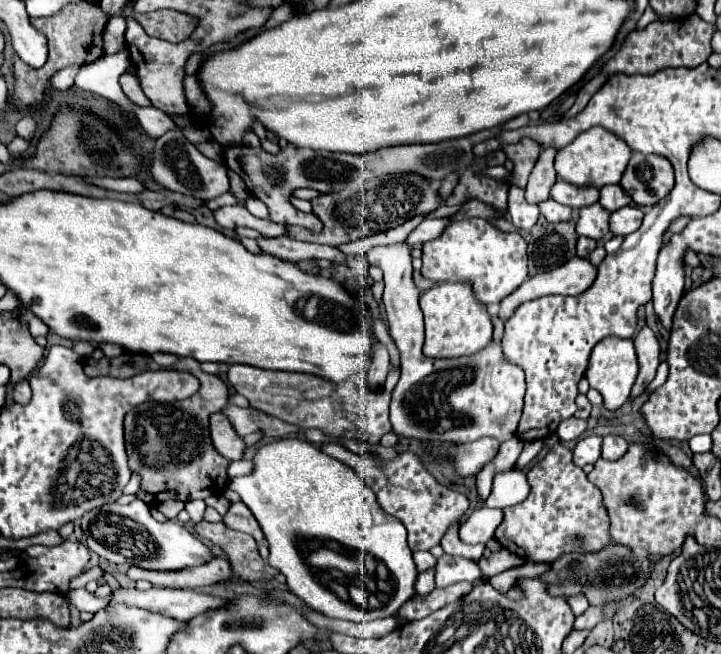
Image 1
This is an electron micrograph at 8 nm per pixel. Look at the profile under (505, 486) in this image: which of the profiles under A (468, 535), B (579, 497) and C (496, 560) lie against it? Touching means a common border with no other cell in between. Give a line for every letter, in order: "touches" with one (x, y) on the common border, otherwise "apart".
A: touches (492, 507)
B: touches (526, 496)
C: apart

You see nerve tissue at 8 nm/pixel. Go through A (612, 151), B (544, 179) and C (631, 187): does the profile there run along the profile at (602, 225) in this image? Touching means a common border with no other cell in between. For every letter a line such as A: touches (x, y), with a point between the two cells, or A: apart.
A: apart
B: apart
C: apart

